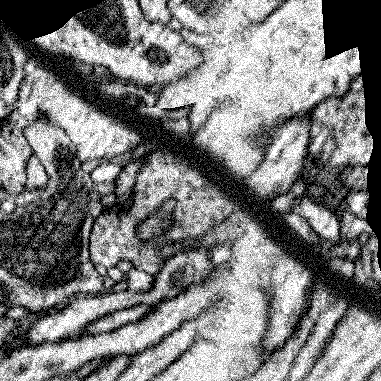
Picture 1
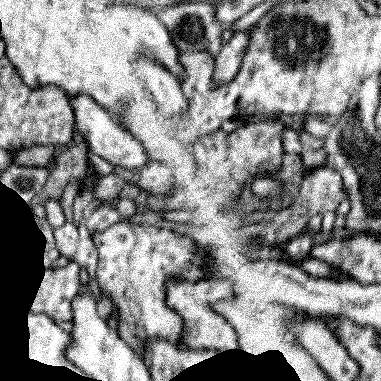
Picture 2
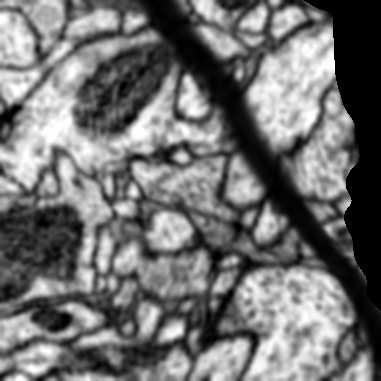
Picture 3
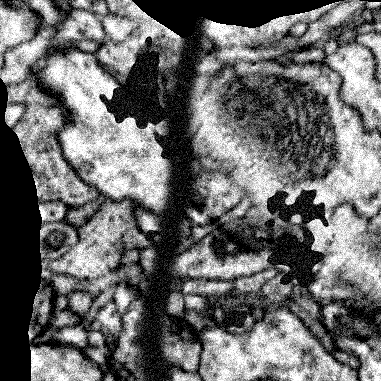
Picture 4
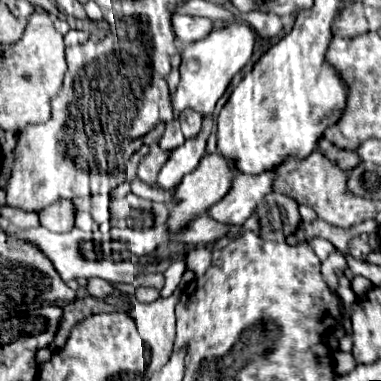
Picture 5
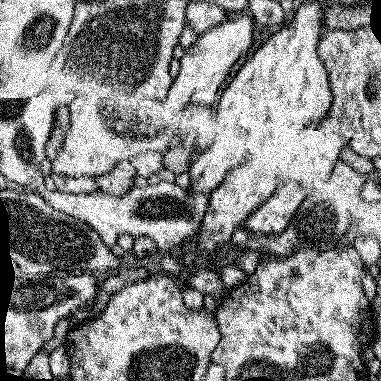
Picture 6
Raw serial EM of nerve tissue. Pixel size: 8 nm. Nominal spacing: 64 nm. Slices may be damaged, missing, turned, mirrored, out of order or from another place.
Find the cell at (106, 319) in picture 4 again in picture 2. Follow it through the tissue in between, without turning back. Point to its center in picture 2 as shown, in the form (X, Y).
(102, 219)

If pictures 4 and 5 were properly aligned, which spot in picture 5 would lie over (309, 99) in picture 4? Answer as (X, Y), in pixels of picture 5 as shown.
(87, 80)

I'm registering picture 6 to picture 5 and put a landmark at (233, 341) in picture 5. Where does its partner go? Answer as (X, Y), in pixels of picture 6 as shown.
(298, 353)

